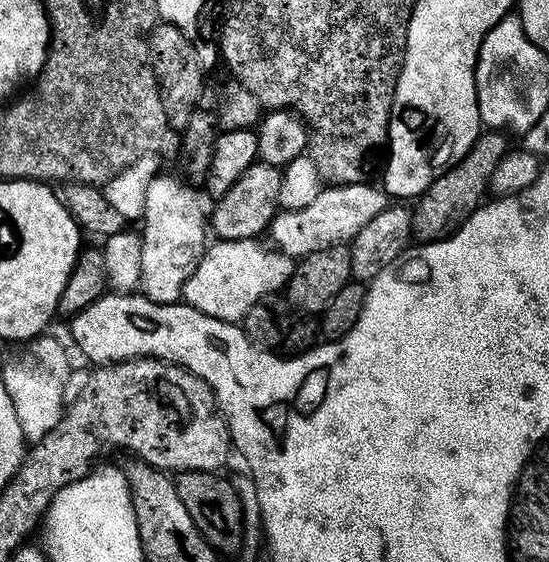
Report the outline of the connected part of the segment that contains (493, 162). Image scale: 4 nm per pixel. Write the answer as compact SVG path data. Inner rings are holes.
M501 130L482 131L473 144L473 149L459 163L446 168L416 201L417 208L412 209L413 236L419 238L418 241L432 242L454 236L463 226L463 222L467 222L470 214L481 207L486 199L485 188L487 192L499 162L511 151L508 138L510 139Z

